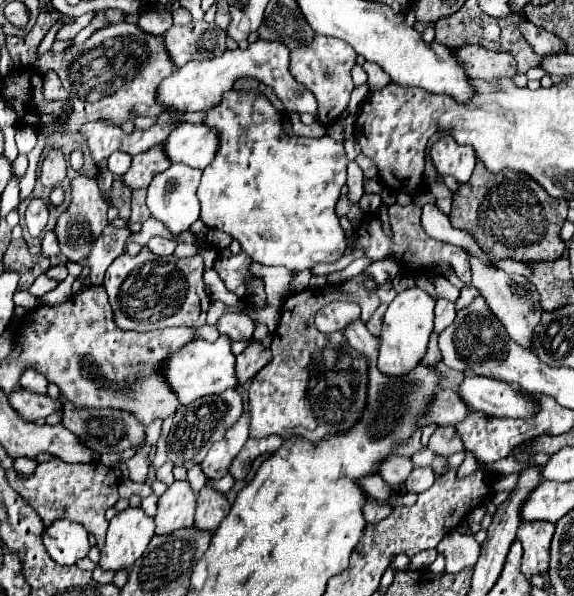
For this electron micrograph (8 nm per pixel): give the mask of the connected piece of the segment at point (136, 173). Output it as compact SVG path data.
M156 145L154 149L148 149L146 153L132 157L132 167L122 175L122 181L130 189L148 187L152 177L160 171L164 171L170 165L170 159L162 153L162 145Z

